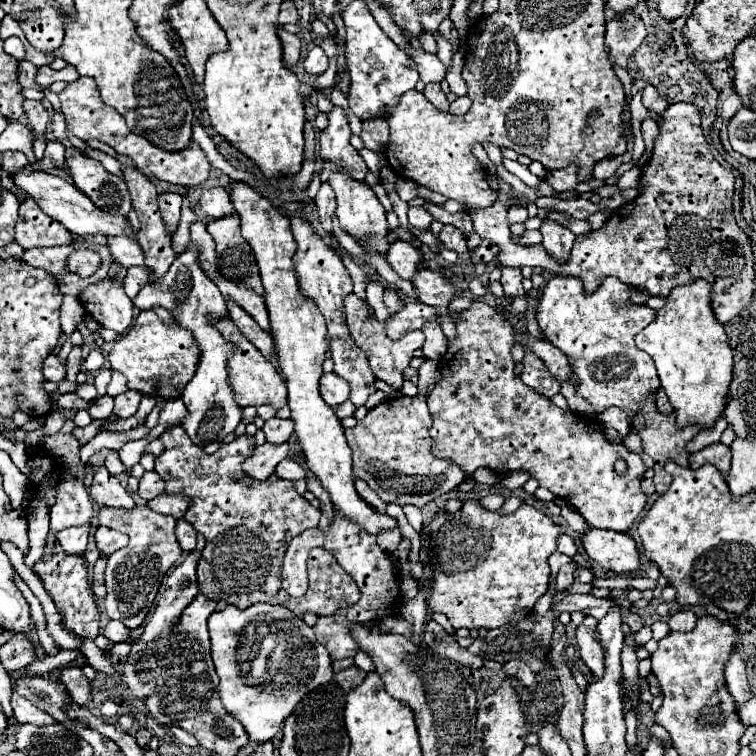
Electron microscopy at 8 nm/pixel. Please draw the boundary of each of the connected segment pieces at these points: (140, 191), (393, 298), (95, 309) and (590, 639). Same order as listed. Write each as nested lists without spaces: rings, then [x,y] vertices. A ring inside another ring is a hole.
[[[121,164],[121,170],[123,170],[125,182],[129,186],[129,194],[131,194],[131,200],[133,200],[133,208],[135,208],[135,212],[139,216],[139,222],[141,222],[141,232],[137,236],[137,242],[139,242],[139,246],[145,252],[145,266],[153,270],[151,280],[155,280],[155,278],[159,278],[159,276],[163,276],[167,272],[167,268],[171,266],[171,262],[175,260],[177,254],[171,248],[171,238],[169,238],[169,234],[165,230],[163,218],[161,218],[159,208],[157,208],[157,190],[155,190],[155,186],[135,166]]]
[[[385,290],[383,302],[385,302],[387,310],[389,310],[389,316],[393,316],[397,310],[401,310],[405,306],[405,302],[399,298],[399,294],[395,290]]]
[[[103,278],[79,292],[85,312],[95,318],[103,328],[123,334],[133,320],[133,302],[123,292],[123,282]]]
[[[587,616],[585,622],[577,628],[575,640],[577,640],[577,646],[579,646],[579,654],[581,654],[583,662],[587,664],[587,668],[597,678],[601,678],[603,676],[603,650],[601,650],[599,642],[597,642],[595,630],[597,630],[597,620]]]

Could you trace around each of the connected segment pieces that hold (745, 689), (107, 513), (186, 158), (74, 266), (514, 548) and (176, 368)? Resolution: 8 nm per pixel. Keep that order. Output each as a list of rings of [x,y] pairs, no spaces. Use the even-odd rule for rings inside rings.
[[[737,650],[731,652],[729,656],[729,662],[725,664],[725,680],[727,680],[727,688],[737,704],[737,708],[749,700],[751,696],[751,690],[749,690],[749,684],[747,684],[747,676],[745,676],[745,664],[739,656]]]
[[[135,506],[131,510],[127,508],[101,508],[99,510],[99,522],[103,526],[109,526],[113,530],[121,530],[129,536],[129,544],[109,556],[107,570],[105,570],[105,610],[109,618],[123,622],[127,628],[141,626],[143,618],[147,616],[163,576],[167,570],[179,562],[181,558],[181,546],[175,540],[175,518],[167,518],[163,514],[157,514],[149,510],[147,506]]]
[[[81,76],[79,80],[67,84],[67,88],[59,94],[61,100],[61,110],[67,118],[67,128],[81,140],[99,140],[105,142],[107,146],[111,146],[117,154],[125,154],[129,156],[135,166],[147,176],[147,178],[157,178],[157,180],[165,180],[171,184],[181,184],[181,186],[201,186],[205,184],[211,164],[205,156],[205,152],[199,148],[197,142],[189,140],[189,144],[183,150],[177,152],[167,152],[163,148],[153,146],[147,138],[133,134],[129,130],[125,120],[121,120],[121,116],[116,110],[109,108],[103,104],[99,92],[97,92],[97,84],[93,78]]]
[[[77,250],[69,256],[67,266],[79,276],[91,276],[99,268],[99,254],[93,250]]]
[[[465,500],[461,510],[455,512],[455,514],[449,514],[449,512],[437,512],[433,518],[431,518],[431,524],[429,524],[429,530],[423,532],[423,536],[429,534],[429,546],[427,546],[427,568],[431,572],[431,580],[429,580],[429,596],[427,596],[427,606],[431,612],[443,612],[451,626],[457,630],[457,628],[469,628],[471,632],[479,630],[479,628],[485,628],[485,630],[493,630],[493,628],[499,628],[503,624],[517,624],[521,620],[525,620],[535,602],[547,592],[549,588],[549,564],[547,564],[547,558],[557,550],[557,536],[561,532],[561,526],[557,526],[547,514],[543,514],[541,510],[529,506],[529,504],[521,504],[515,512],[511,514],[499,514],[499,512],[491,512],[491,510],[485,510],[479,500]]]
[[[148,309],[140,311],[135,319],[135,326],[113,344],[107,360],[113,370],[121,372],[127,378],[131,390],[169,400],[179,398],[185,384],[193,376],[199,362],[197,350],[199,346],[191,332],[183,330],[177,324],[165,326],[157,314]]]

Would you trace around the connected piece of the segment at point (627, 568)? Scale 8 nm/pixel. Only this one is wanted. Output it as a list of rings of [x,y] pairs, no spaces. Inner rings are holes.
[[[589,528],[583,534],[583,548],[603,568],[617,574],[637,574],[641,568],[639,550],[629,534]]]

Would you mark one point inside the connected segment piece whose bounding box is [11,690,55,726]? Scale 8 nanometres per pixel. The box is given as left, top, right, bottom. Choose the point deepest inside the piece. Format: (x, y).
(25, 713)

